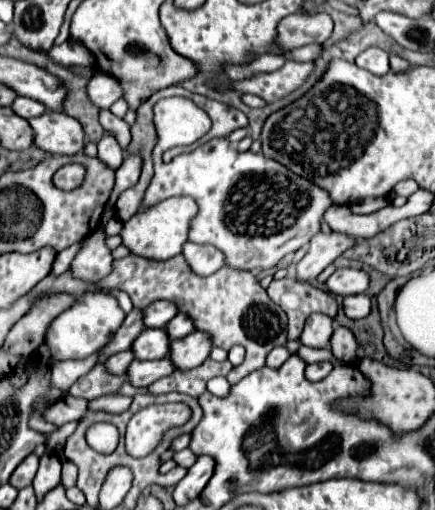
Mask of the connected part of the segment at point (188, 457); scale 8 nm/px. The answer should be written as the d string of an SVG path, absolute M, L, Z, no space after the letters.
M184 449L184 451L178 451L178 453L174 453L172 455L172 461L176 463L176 465L180 465L180 467L190 467L192 463L194 463L194 453L190 451L190 449Z

